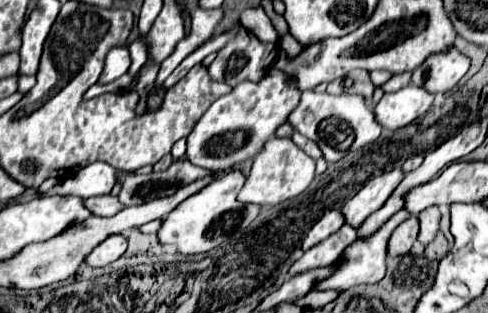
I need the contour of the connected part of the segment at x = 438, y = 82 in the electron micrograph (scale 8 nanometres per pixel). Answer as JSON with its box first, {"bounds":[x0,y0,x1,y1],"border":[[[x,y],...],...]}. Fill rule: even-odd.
{"bounds":[412,46,470,94],"border":[[[456,46],[444,52],[428,56],[414,72],[412,84],[426,88],[432,94],[444,94],[452,90],[470,68],[470,58],[464,56]]]}

